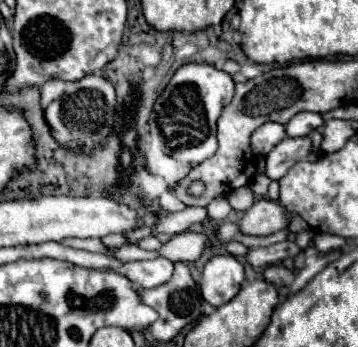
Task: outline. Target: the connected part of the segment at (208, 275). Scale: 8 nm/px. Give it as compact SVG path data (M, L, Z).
M214 255L206 265L200 281L200 295L212 307L228 303L244 281L244 267L232 255Z

